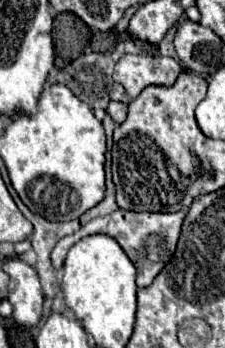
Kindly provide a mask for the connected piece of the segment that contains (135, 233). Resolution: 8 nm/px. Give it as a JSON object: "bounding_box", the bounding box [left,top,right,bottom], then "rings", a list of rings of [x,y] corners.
{"bounding_box":[51,208,185,288],"rings":[[[119,208],[119,210],[115,210],[107,216],[99,216],[91,222],[87,222],[81,230],[77,230],[69,236],[63,236],[51,252],[51,264],[53,264],[53,268],[61,268],[69,248],[77,240],[81,240],[85,236],[91,236],[91,234],[107,234],[107,236],[111,236],[119,242],[119,246],[125,250],[129,260],[135,264],[135,268],[137,268],[137,286],[147,288],[155,280],[155,276],[165,268],[165,264],[171,260],[171,256],[175,252],[175,246],[177,246],[177,240],[179,240],[179,234],[181,234],[183,218],[185,218],[185,212],[163,214],[163,212],[131,212],[131,210],[121,210]]]}

